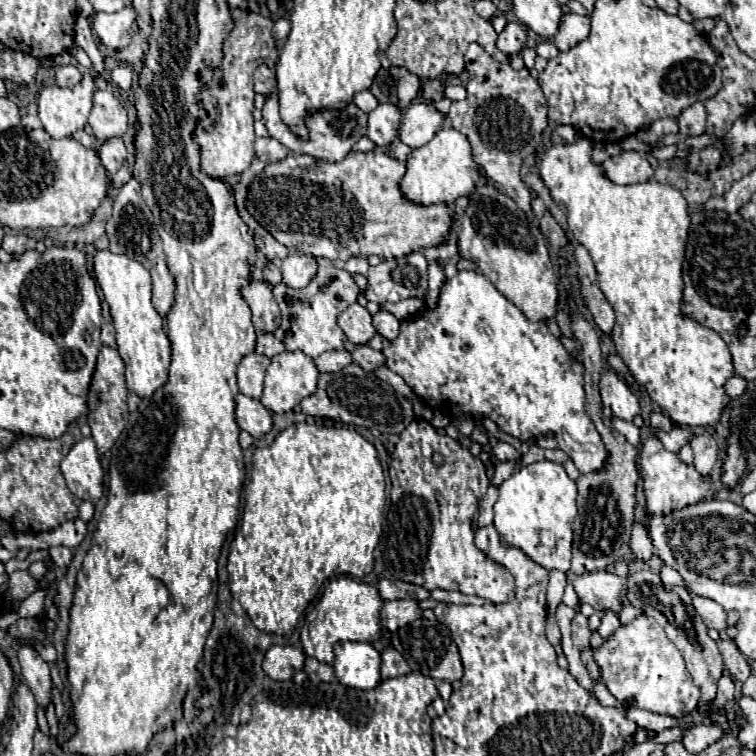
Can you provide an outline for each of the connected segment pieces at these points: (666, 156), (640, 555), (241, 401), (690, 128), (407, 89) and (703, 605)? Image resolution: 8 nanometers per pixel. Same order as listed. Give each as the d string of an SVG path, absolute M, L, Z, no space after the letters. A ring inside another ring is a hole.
M663 146L660 148L653 148L650 150L650 154L653 155L659 161L670 161L675 157L677 152L677 146Z
M636 522L634 524L630 548L632 548L632 554L636 556L636 560L642 560L642 562L646 562L654 554L652 538L648 538L648 528L646 528L644 522Z
M242 394L236 396L236 420L240 430L246 430L258 440L272 430L272 412L264 408L260 400Z
M702 102L692 104L688 110L682 110L682 114L676 118L678 128L682 134L698 136L706 130L707 113Z
M396 66L394 68L382 68L376 74L370 92L378 98L380 104L392 102L400 110L404 110L418 96L420 78L416 74L412 74L410 70L404 70L404 68L396 68Z
M694 596L692 600L694 600L692 604L694 604L696 612L702 616L704 624L706 624L708 628L716 628L718 632L722 632L722 630L728 628L728 624L726 624L728 614L726 614L726 610L724 610L720 604L716 604L716 602L710 600L710 598L702 598L702 596Z

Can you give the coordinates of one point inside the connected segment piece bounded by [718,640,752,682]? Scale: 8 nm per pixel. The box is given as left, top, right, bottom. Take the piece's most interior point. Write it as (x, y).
(736, 664)

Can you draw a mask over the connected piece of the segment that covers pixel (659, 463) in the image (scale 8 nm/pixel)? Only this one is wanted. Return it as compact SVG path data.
M650 436L642 444L640 470L642 470L642 480L644 480L644 494L648 500L648 512L652 516L664 516L684 506L692 506L700 502L710 490L710 480L702 478L692 464L682 464L676 454L664 450L662 442L656 436Z

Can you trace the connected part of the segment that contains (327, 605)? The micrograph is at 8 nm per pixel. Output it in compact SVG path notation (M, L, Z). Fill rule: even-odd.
M338 576L332 578L320 602L314 606L314 610L308 612L304 628L300 632L300 642L306 650L306 654L316 656L320 662L332 664L334 662L334 644L344 642L344 640L354 640L354 642L374 642L380 638L380 610L382 610L384 600L380 598L376 586L370 586L366 582L356 582L350 576Z

